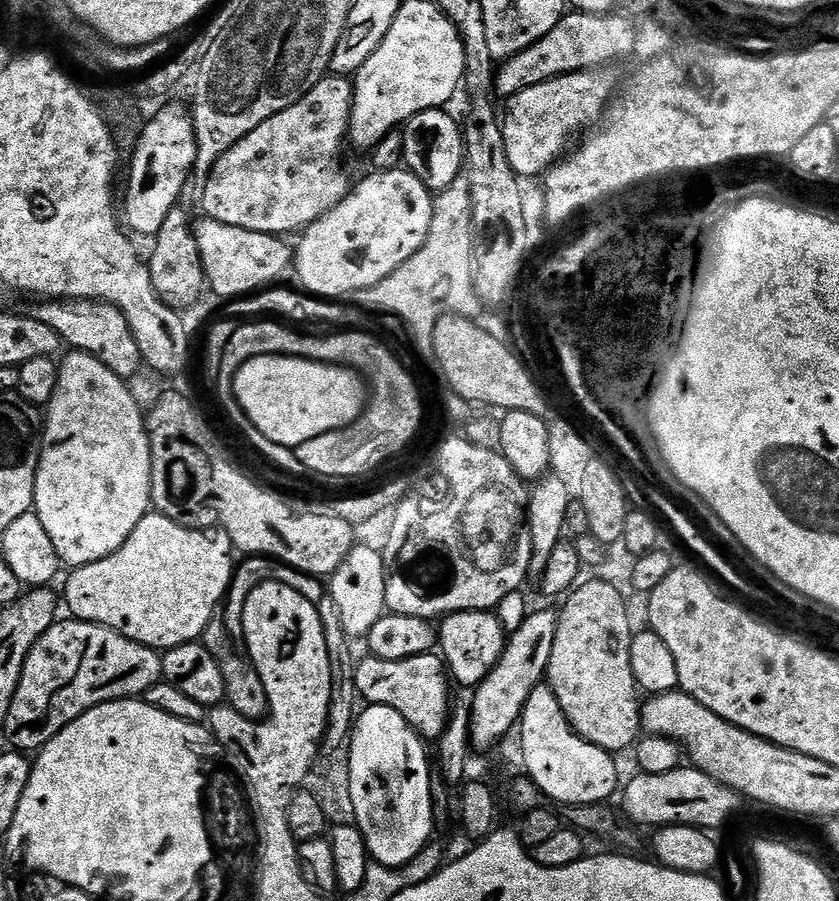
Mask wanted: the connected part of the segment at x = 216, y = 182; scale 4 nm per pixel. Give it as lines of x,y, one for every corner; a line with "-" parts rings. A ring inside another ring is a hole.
329,74
318,82
318,86
314,86
314,90
310,90
310,94
306,94
301,100
294,102
294,106
282,110
282,114
274,114
274,118
266,118
266,122
262,122
262,126
258,126
258,130
250,130
250,134
246,134
246,138
242,138
234,147
230,150
226,150
226,154
222,154
222,158
218,158
214,170
208,175
207,180
203,183
203,215
207,217
207,219
217,220
226,226
238,226
242,230
250,230
251,232
261,232
262,234
283,237
285,234
288,234
284,232
297,231
296,233
299,233
301,230
308,228
314,221
322,218
334,206
338,206
338,202
342,202
350,191
348,176
344,173
343,166
340,165
340,155
344,152
344,140
346,144
352,126
353,87
353,81
349,79
349,77

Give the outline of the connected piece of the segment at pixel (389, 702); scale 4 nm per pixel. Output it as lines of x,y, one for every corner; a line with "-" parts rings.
427,652
405,660
380,660
369,655
355,665
356,691
365,696
368,704
390,706
390,710
398,710
402,718
425,741
439,741
446,730
450,715
450,699
448,700
448,684
450,676
446,665
439,655

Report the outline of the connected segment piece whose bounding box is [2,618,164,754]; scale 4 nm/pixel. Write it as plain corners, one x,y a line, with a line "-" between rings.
57,619
38,638
22,666
22,678
18,690
14,690
14,702
10,702
10,714
2,729
2,736
12,743
9,745
13,749
35,753
83,712
111,700
143,697
150,686
161,683
164,671
157,649
134,642
101,624
67,619

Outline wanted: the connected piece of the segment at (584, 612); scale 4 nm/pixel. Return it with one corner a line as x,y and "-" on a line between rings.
595,578
586,580
563,601
564,609
559,609
557,633
554,634
553,653
550,654
546,683
554,690
577,736
589,740
599,748
605,748
610,753
619,754
623,748
631,749
642,732
642,696
636,686
634,670
630,666
633,635
630,632
629,619
626,618
625,596
606,582

